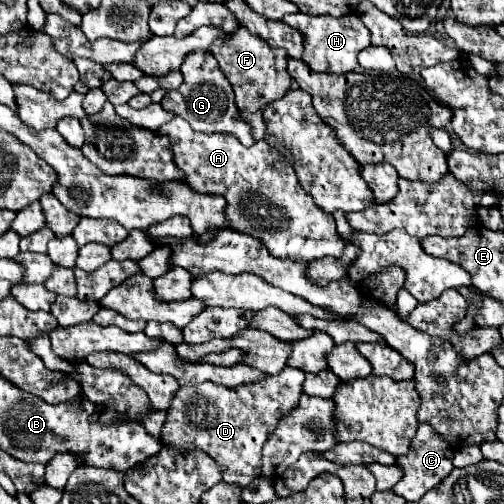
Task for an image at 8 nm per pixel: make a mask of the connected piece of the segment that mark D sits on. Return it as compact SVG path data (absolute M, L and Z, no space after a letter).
M288 366L278 376L268 376L234 390L210 382L194 388L182 386L168 410L170 418L166 420L166 430L162 430L162 442L176 450L204 450L218 462L224 482L242 482L242 486L248 486L262 472L264 442L280 420L298 406L304 394L304 380L306 374L302 370Z

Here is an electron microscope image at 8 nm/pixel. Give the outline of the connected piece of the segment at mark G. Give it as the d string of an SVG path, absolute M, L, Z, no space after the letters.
M196 50L194 54L186 56L186 62L182 64L180 72L184 74L184 82L178 90L170 90L162 98L162 108L182 116L194 130L198 132L228 132L240 138L242 144L250 146L254 144L254 138L250 134L250 126L246 126L238 118L238 108L234 104L234 92L230 88L230 82L218 68L216 58L206 50Z

